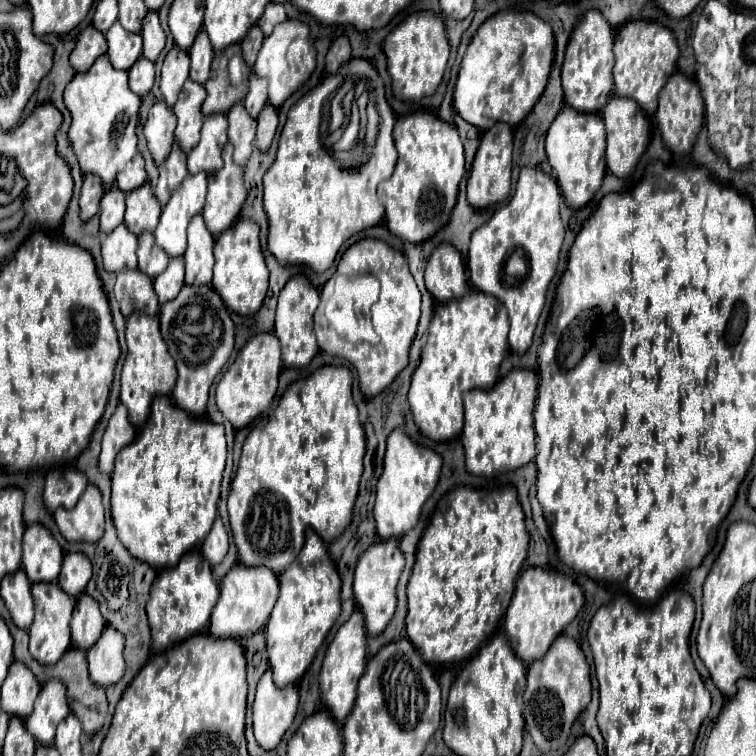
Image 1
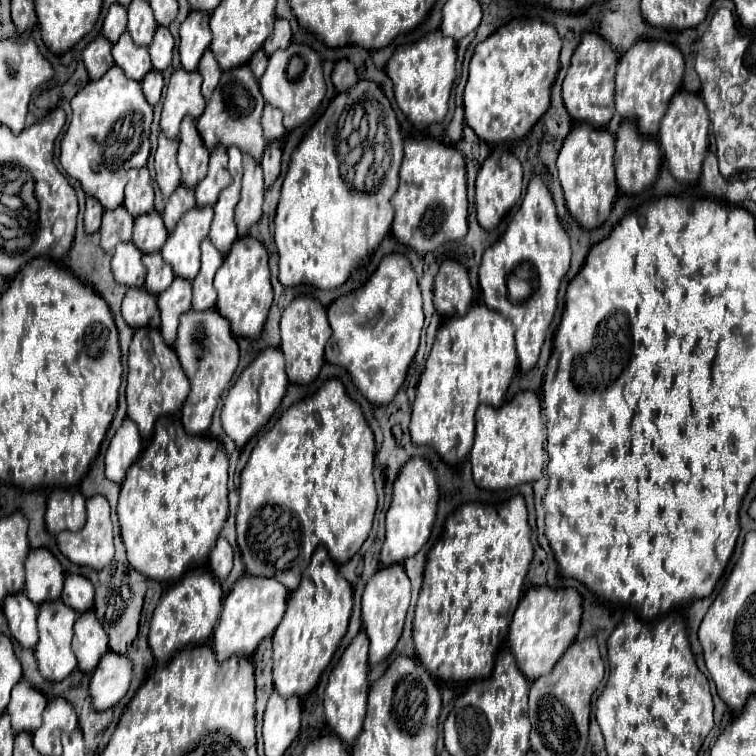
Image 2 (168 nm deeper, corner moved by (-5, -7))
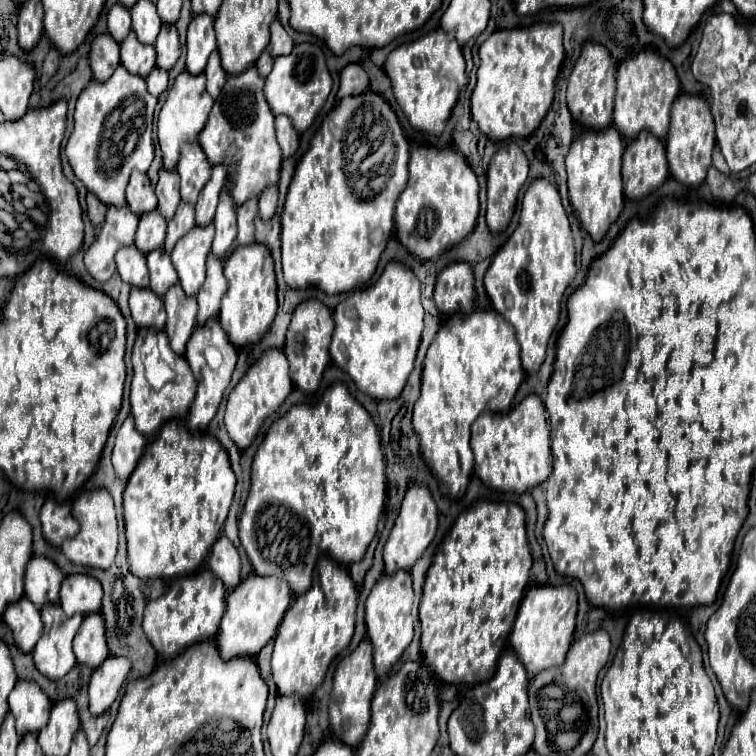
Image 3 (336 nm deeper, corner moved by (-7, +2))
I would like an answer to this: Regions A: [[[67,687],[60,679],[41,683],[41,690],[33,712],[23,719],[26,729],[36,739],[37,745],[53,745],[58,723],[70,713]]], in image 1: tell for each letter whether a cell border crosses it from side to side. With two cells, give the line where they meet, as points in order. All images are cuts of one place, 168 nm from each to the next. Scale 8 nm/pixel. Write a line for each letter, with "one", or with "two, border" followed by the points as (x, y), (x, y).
A: one

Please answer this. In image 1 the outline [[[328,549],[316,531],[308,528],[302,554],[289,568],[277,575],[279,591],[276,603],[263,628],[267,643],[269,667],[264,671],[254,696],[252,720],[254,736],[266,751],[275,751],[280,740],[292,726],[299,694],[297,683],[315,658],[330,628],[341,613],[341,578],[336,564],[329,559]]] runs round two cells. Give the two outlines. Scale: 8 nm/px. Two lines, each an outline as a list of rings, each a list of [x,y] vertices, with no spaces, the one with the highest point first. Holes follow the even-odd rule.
[[[308,528],[302,554],[289,568],[277,575],[279,591],[276,603],[263,628],[267,643],[269,667],[277,688],[297,684],[315,658],[330,628],[341,613],[341,578],[336,564],[329,559],[328,549],[316,531]]]
[[[272,667],[258,681],[252,706],[253,734],[264,750],[275,751],[292,726],[299,708],[298,690],[296,684],[277,688]]]

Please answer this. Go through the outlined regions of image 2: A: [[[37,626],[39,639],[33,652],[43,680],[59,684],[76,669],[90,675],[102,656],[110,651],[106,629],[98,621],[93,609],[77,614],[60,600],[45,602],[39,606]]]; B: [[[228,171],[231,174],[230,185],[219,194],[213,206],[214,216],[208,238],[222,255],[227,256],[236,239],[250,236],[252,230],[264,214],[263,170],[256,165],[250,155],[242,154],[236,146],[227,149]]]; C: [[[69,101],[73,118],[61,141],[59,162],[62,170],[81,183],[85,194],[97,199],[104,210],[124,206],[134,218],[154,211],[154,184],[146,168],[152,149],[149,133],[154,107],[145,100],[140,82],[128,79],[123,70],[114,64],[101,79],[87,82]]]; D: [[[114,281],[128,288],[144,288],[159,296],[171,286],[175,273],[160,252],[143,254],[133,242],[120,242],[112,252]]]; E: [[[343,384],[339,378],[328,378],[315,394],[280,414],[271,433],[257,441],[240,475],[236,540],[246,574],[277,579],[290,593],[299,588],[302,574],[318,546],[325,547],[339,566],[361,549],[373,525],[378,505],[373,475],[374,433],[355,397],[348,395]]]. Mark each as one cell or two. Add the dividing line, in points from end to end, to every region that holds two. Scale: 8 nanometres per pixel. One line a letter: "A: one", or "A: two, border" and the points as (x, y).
A: two, border (78, 614), (73, 624), (71, 640), (71, 648), (74, 652), (78, 668)
B: two, border (244, 154), (241, 160), (243, 167), (241, 188), (233, 215), (238, 237)
C: two, border (145, 167), (132, 169), (128, 173), (128, 180), (123, 189), (123, 205)
D: two, border (143, 254), (141, 262), (145, 270), (144, 287)
E: one

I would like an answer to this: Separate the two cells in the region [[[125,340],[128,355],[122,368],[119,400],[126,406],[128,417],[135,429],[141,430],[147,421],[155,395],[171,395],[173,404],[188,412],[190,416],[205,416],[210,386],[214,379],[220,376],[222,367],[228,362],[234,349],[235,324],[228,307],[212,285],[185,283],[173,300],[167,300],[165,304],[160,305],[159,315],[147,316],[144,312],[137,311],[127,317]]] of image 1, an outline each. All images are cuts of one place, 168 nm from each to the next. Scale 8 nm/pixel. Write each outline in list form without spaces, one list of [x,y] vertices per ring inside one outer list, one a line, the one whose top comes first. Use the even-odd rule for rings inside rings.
[[[185,283],[173,300],[160,305],[157,318],[177,370],[176,385],[171,392],[173,404],[190,416],[204,417],[210,386],[220,376],[234,349],[235,324],[231,313],[212,285]]]
[[[133,312],[130,317],[127,317],[125,340],[128,345],[128,355],[124,359],[122,368],[119,400],[126,406],[128,417],[135,429],[141,430],[150,413],[153,397],[171,395],[173,392],[177,381],[177,370],[161,335],[157,316]]]

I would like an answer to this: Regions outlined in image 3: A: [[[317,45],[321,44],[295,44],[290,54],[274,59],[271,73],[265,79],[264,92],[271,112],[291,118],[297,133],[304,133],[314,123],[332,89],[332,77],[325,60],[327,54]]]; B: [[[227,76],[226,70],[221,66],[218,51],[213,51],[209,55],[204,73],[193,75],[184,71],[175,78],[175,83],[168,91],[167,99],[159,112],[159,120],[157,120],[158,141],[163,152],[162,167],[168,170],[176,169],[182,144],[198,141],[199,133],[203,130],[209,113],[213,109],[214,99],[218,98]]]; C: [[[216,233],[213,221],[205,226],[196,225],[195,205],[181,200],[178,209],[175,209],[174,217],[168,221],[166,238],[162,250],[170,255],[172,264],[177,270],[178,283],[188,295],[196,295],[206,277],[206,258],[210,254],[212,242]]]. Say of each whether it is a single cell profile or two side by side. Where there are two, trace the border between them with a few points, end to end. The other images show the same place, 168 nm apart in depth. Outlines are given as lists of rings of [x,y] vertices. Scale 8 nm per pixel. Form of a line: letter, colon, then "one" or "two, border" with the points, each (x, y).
A: one
B: two, border (204, 73), (205, 90), (214, 98)
C: two, border (195, 225), (174, 244), (170, 254)

